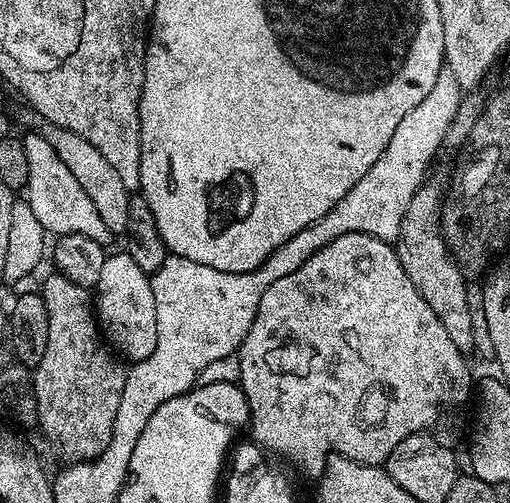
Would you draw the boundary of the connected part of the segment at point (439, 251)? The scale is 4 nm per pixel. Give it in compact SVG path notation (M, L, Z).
M433 180L414 192L414 200L410 200L410 208L406 208L406 216L402 220L402 228L395 240L396 255L410 280L418 288L422 300L434 308L434 316L442 320L442 328L448 326L447 334L460 334L460 342L474 340L474 327L470 321L470 304L466 300L469 283L460 270L448 249L444 239L444 231L440 228L440 212L444 208L445 187L440 187Z

